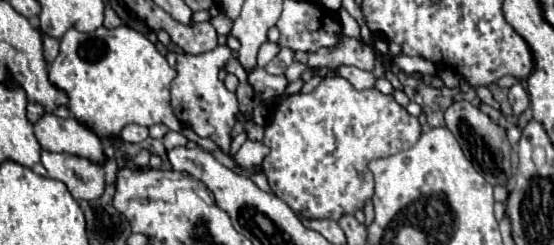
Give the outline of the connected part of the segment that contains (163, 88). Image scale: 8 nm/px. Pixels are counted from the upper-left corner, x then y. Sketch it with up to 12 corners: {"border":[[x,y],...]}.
{"border":[[70,29],[50,65],[70,113],[102,139],[164,123],[228,169],[170,107],[176,71],[146,35]]}

